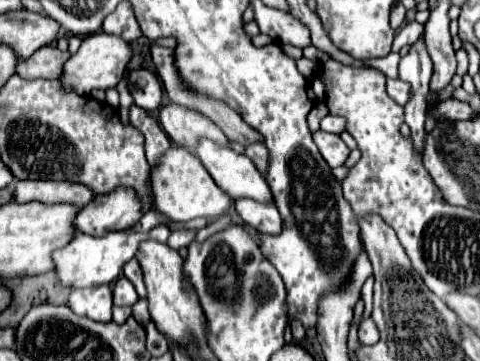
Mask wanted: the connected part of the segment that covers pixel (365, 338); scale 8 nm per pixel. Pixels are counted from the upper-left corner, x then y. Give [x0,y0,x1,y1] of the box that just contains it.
[359,317,379,345]

